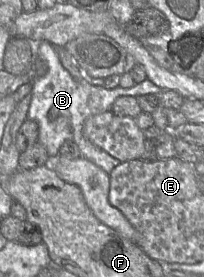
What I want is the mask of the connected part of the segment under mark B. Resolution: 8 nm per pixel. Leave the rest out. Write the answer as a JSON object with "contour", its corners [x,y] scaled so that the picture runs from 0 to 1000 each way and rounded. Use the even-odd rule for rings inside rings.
{"contour":[[[221,144],[172,159],[172,206],[221,220],[235,242],[216,274],[157,282],[152,368],[132,430],[186,448],[181,513],[221,531],[240,567],[270,567],[289,560],[289,538],[319,509],[358,509],[387,534],[392,567],[446,581],[520,625],[544,625],[588,581],[456,523],[407,491],[402,469],[417,433],[451,415],[534,401],[578,350],[681,350],[711,339],[775,343],[794,321],[725,282],[642,318],[598,318],[578,307],[559,321],[461,310],[417,285],[368,285],[304,238],[275,173]],[[451,336],[485,339],[495,350],[495,372],[480,386],[436,386],[431,379],[431,354]]]}

